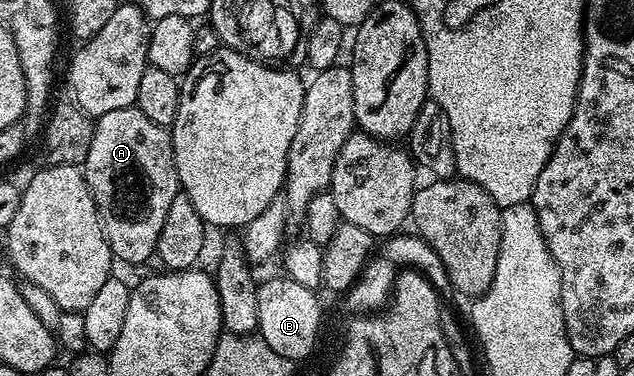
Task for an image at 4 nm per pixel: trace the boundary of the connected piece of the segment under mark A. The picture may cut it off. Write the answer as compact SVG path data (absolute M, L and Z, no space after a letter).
M137 107L108 111L103 117L97 118L84 172L111 254L126 265L142 265L149 257L153 258L160 231L164 227L164 218L168 216L168 207L172 207L172 199L176 199L180 192L170 129L152 122Z

